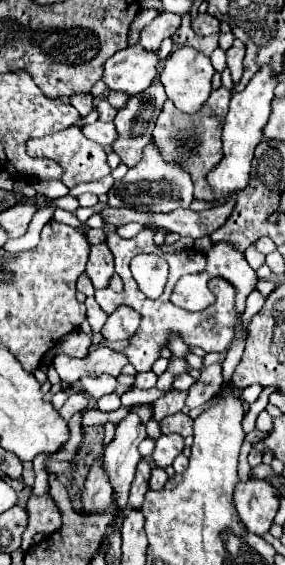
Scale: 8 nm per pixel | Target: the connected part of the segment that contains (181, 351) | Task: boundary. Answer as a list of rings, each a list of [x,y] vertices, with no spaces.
[[[170,339],[170,353],[172,353],[172,357],[186,359],[186,355],[190,353],[190,349],[182,343],[182,339]]]

